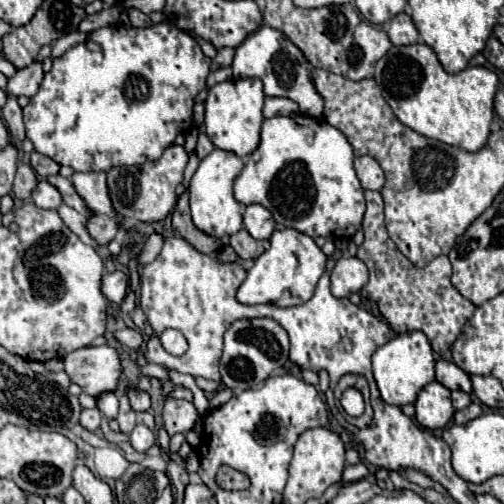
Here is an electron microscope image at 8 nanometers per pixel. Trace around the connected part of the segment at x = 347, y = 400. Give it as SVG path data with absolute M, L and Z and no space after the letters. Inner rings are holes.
M345 391L341 397L341 405L349 415L361 415L363 413L363 397L359 391Z

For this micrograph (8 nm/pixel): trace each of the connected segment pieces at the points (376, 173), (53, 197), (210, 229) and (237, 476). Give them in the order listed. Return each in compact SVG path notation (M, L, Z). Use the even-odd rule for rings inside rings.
M357 157L355 159L355 171L357 171L357 177L359 177L363 189L379 191L385 183L383 171L373 157Z
M41 179L33 191L33 203L41 209L57 209L63 199L61 193L47 179Z
M213 149L199 163L199 167L197 167L197 171L189 183L189 203L191 203L193 223L203 233L219 239L223 235L233 235L239 229L243 229L241 205L233 197L233 181L237 179L241 169L243 169L241 157L237 157L231 151L223 151L223 149Z
M223 465L217 473L217 483L225 490L244 490L250 486L250 480L241 471L235 471L227 465Z

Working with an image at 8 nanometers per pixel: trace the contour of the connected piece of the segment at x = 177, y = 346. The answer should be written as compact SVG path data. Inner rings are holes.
M165 329L161 335L159 335L159 341L163 345L163 349L171 355L183 355L187 351L187 339L183 337L181 331L177 329Z

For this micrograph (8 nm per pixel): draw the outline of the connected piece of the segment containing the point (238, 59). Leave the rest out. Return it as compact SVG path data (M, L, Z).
M261 25L253 33L245 37L245 41L235 49L235 57L231 63L233 77L243 79L243 77L259 77L263 81L263 91L265 95L271 97L289 97L293 99L301 113L309 117L321 117L323 113L323 99L313 87L311 75L309 75L309 63L303 57L303 53L277 29Z

